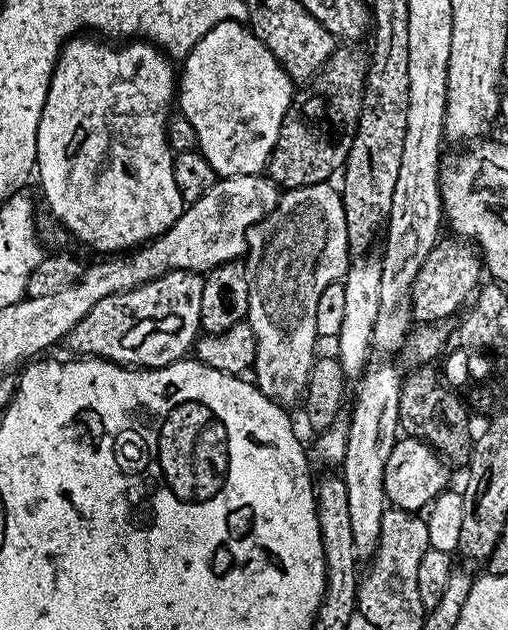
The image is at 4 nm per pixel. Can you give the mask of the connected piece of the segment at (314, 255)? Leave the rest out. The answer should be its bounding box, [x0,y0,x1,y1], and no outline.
[244,181,352,405]

